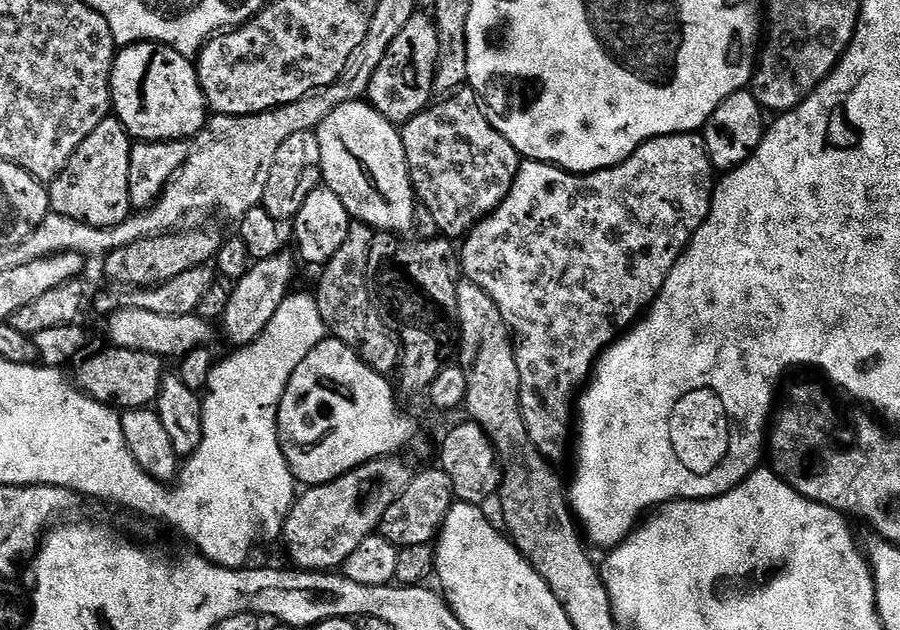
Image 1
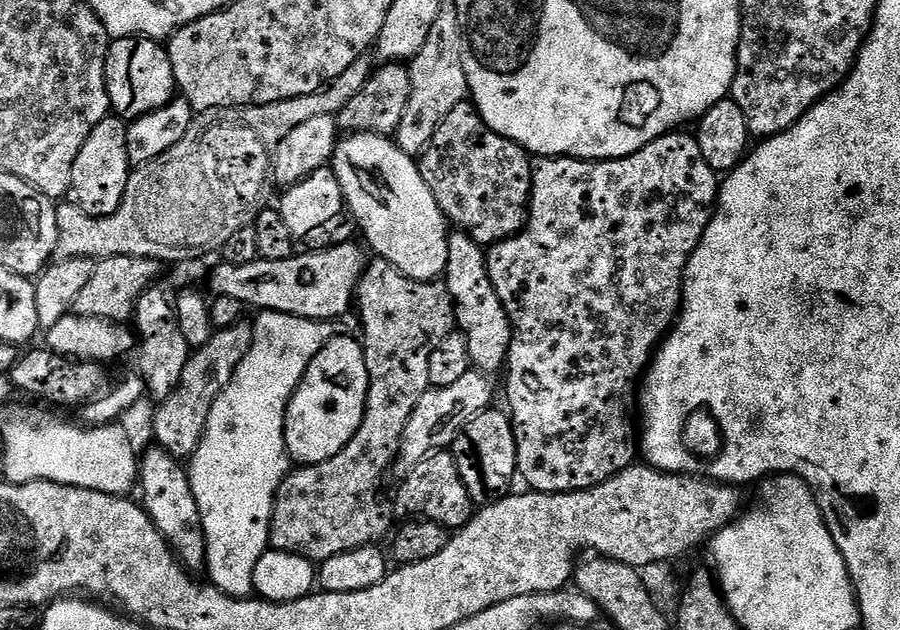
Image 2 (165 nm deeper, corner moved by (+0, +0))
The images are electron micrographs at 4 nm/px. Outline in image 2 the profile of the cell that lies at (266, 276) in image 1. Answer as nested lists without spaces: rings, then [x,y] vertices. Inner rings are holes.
[[[241,322],[213,331],[211,338],[189,355],[174,394],[155,405],[156,417],[152,420],[152,432],[156,435],[155,443],[159,447],[165,448],[177,458],[190,458],[194,455],[218,394],[222,394],[230,378],[234,378],[234,370],[240,365],[251,345],[252,324]]]

